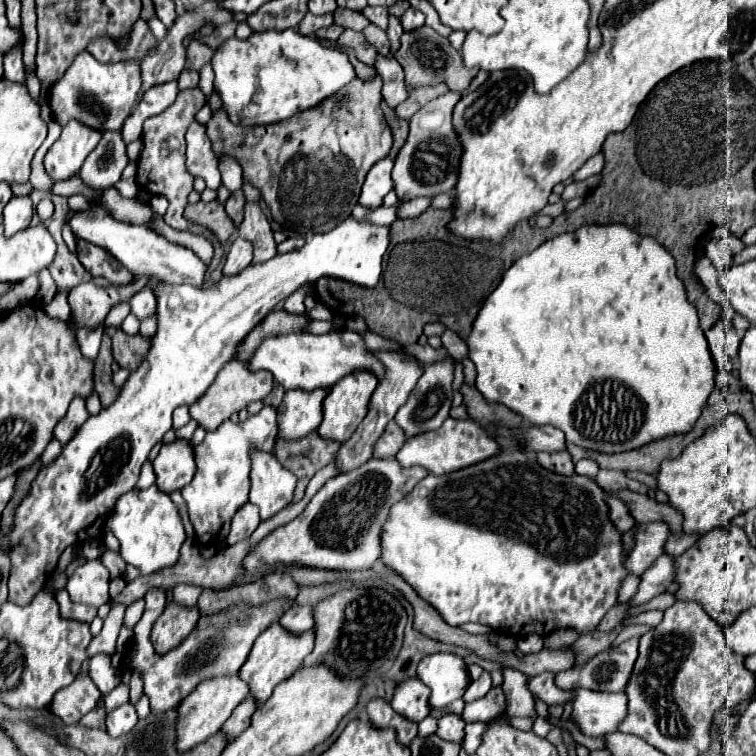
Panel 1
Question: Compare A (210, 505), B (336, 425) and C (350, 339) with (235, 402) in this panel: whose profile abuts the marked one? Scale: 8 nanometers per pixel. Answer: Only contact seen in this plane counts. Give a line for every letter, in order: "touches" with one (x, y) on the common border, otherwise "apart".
A: touches (218, 426)
B: apart
C: touches (263, 370)

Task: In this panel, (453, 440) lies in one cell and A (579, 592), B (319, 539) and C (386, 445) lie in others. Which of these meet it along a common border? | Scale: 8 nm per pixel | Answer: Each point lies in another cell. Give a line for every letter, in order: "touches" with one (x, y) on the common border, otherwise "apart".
A: touches (463, 467)
B: touches (410, 466)
C: touches (401, 447)

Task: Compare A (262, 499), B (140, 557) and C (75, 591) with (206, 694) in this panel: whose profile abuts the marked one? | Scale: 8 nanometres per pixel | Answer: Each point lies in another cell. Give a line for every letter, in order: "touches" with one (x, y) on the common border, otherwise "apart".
A: apart
B: apart
C: apart

